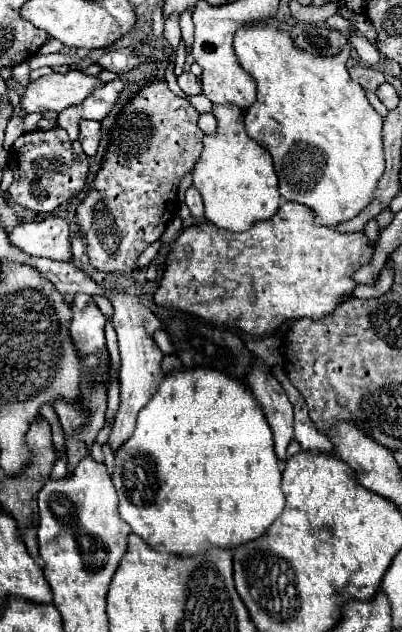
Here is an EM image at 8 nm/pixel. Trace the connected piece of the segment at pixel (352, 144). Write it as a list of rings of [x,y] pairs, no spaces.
[[[261,22],[237,30],[235,54],[257,82],[257,100],[245,112],[245,130],[273,156],[281,196],[287,198],[287,202],[307,206],[317,226],[337,226],[355,218],[373,200],[377,182],[385,172],[385,154],[381,136],[383,118],[373,110],[363,88],[351,80],[345,68],[349,46],[333,58],[313,56],[299,50],[287,32],[279,32]]]

